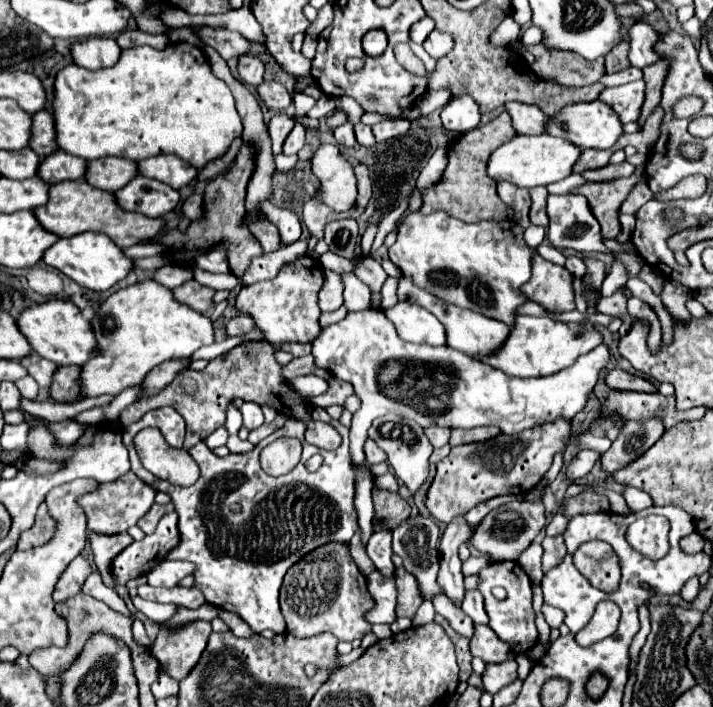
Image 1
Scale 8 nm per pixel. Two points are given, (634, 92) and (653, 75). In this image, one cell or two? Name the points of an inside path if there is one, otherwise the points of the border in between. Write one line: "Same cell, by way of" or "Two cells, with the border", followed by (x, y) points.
Two cells, with the border (637, 122), (639, 120), (639, 117), (641, 116), (642, 106), (644, 105), (646, 93), (646, 83), (643, 79)

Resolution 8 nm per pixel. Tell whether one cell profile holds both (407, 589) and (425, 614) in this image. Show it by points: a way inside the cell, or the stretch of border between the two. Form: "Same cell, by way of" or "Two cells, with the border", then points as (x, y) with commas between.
Two cells, with the border (412, 619), (414, 619), (414, 616), (416, 615), (418, 608), (423, 604), (423, 601)

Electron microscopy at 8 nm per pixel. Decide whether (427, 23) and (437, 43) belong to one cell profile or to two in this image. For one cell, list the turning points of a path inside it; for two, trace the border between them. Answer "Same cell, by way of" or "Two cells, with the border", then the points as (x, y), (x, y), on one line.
Two cells, with the border (423, 45), (423, 43), (426, 41), (426, 38), (428, 38), (428, 36), (435, 29)

